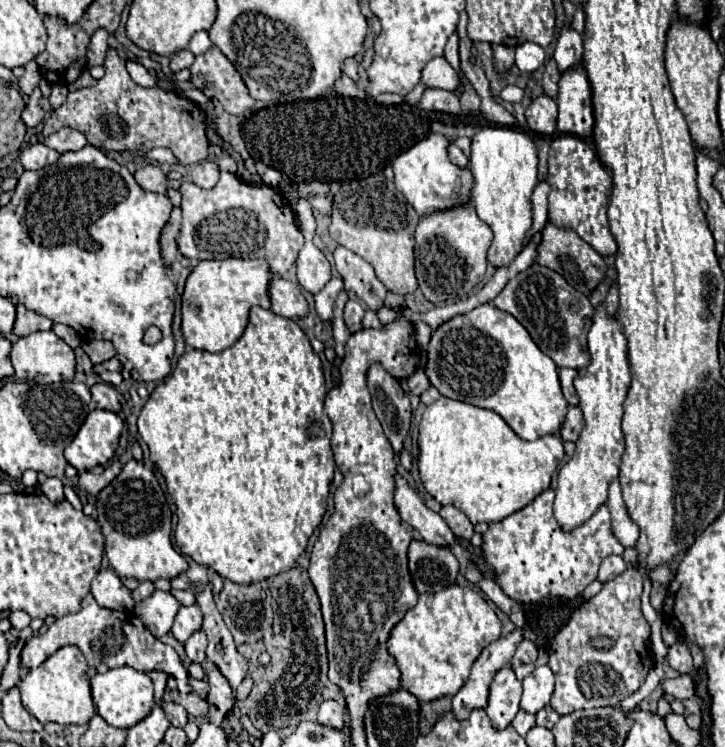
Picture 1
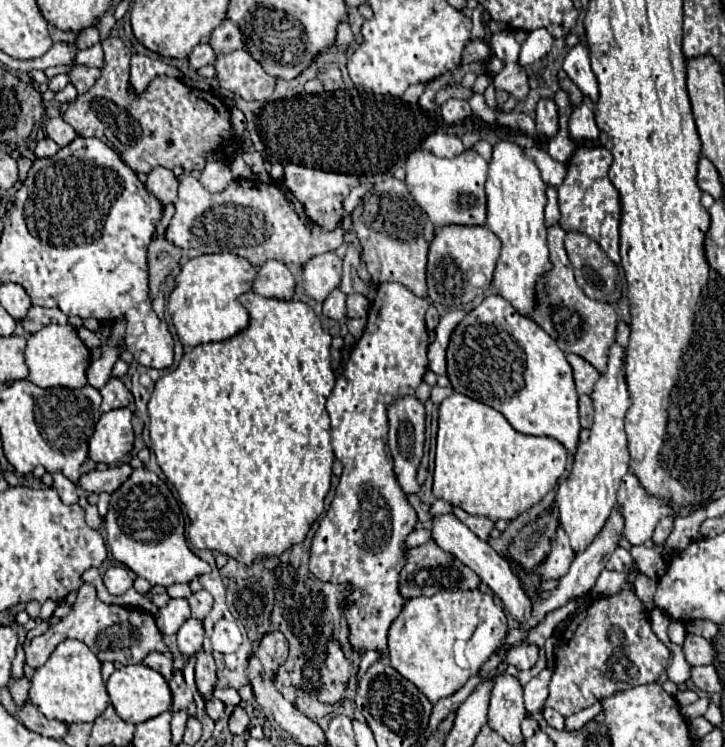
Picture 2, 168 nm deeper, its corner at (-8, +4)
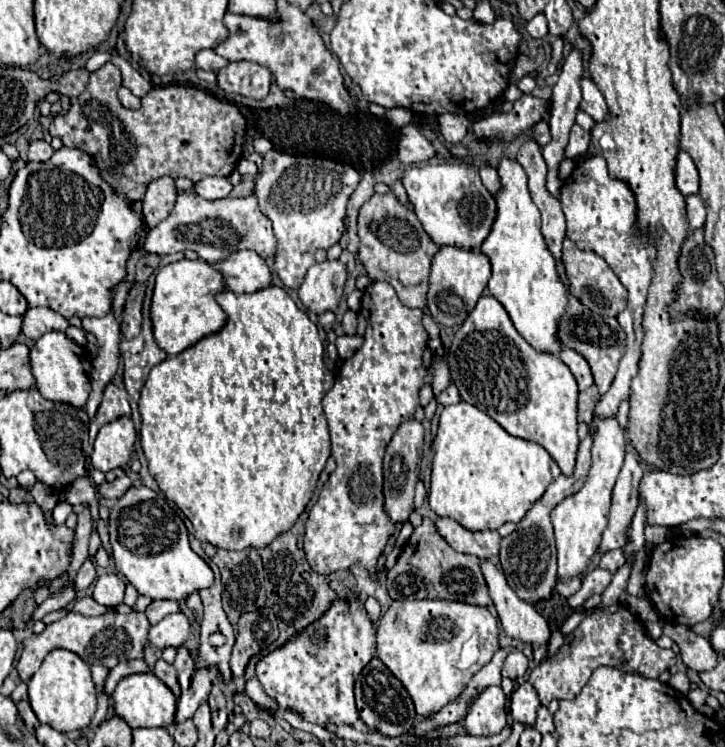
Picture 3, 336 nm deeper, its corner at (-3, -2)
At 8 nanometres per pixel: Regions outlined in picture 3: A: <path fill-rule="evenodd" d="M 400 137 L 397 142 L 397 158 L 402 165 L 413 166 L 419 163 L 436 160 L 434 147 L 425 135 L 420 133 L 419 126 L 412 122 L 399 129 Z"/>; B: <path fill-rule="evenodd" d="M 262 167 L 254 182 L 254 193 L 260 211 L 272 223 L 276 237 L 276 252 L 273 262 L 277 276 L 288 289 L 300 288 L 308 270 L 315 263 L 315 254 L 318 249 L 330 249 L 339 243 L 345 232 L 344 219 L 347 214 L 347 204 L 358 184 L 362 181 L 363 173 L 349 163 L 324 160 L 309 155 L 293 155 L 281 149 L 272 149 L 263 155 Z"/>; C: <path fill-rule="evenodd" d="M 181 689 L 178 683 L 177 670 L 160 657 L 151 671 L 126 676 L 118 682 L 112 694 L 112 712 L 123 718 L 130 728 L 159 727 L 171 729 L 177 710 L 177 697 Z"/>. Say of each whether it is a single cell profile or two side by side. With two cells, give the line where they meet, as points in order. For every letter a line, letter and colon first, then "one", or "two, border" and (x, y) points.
A: one
B: one
C: two, border (150, 671), (164, 684), (176, 697)

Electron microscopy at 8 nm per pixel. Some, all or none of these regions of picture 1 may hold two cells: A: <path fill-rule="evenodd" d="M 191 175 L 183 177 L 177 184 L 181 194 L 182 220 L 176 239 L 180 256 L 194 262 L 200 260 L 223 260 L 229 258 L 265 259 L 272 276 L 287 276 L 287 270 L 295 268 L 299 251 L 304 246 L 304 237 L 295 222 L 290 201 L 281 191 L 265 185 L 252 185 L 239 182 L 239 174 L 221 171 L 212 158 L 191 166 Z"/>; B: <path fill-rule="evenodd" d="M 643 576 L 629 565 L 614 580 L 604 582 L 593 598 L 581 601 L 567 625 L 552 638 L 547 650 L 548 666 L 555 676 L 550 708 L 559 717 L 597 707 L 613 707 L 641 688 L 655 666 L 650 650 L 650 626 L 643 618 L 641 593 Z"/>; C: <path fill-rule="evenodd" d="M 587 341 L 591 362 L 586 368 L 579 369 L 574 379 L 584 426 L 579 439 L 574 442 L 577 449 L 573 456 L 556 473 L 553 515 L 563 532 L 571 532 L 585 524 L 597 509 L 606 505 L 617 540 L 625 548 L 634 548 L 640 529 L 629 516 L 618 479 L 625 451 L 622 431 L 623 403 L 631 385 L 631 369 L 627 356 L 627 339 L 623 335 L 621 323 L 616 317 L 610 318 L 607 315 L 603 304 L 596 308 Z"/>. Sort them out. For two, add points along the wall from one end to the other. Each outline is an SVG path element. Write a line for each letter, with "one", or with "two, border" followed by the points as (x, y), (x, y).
A: two, border (220, 172), (215, 185), (208, 189), (204, 189), (187, 177)
B: one
C: two, border (617, 479), (614, 479), (607, 487), (606, 504)

